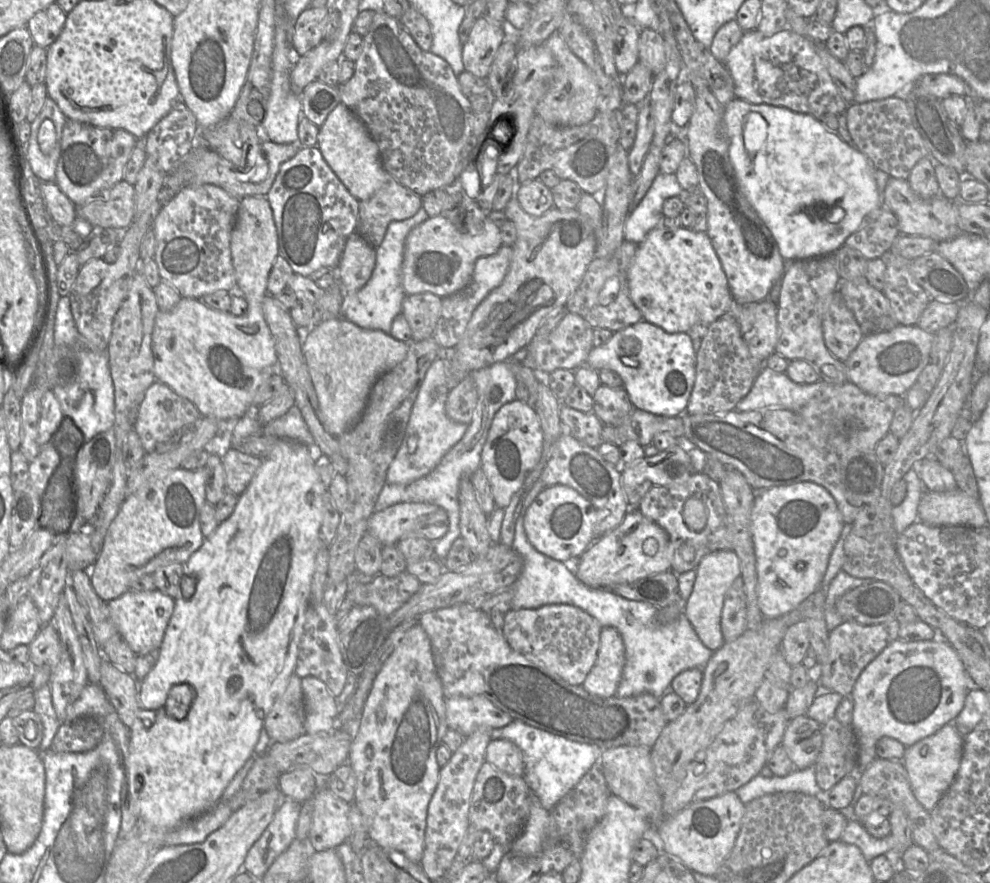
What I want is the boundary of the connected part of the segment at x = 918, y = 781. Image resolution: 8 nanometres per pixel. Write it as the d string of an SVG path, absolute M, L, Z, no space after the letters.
M953 723L944 725L935 734L906 747L902 759L910 779L912 792L921 805L931 811L948 791L961 765L964 736Z

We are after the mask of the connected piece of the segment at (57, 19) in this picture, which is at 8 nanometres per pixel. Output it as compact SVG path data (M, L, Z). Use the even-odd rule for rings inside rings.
M58 3L37 12L27 23L34 45L49 48L60 36L67 19L67 14Z

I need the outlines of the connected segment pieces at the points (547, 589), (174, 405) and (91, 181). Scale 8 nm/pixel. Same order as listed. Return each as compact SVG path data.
M541 480L533 485L516 520L512 547L522 557L523 567L512 586L512 609L538 609L549 604L570 604L587 612L602 627L614 627L620 633L625 647L625 665L616 695L626 698L649 693L661 699L666 692L671 691L670 686L675 676L688 669L702 669L714 652L704 646L684 613L672 622L661 622L659 610L653 605L626 599L610 589L590 588L579 581L563 562L537 551L527 539L523 517L545 487Z
M156 380L144 393L137 410L134 430L140 438L144 451L150 453L156 449L158 443L168 441L178 431L186 429L201 416L192 402L178 395L169 386Z
M67 119L62 130L61 151L56 167L56 181L60 190L75 206L80 206L100 191L111 188L123 180L124 168L138 140L123 129L98 128Z

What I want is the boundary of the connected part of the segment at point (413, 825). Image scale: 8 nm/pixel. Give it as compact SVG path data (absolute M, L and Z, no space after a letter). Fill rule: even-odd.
M415 623L406 631L374 679L347 761L356 778L353 803L363 816L370 842L382 849L400 851L418 864L424 852L428 806L440 776L436 753L448 729L445 701L429 637L423 627Z

